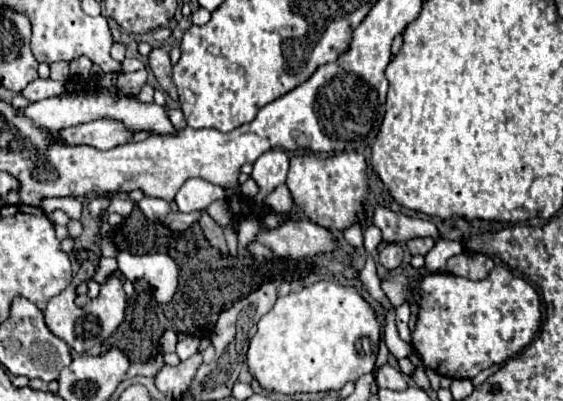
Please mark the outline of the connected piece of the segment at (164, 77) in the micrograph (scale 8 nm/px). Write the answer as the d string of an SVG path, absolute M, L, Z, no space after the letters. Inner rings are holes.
M153 49L151 55L149 55L149 67L151 71L155 73L159 85L163 87L163 91L175 101L179 103L179 97L177 97L177 87L173 85L173 79L171 79L171 63L169 63L169 53L163 51L163 49Z

